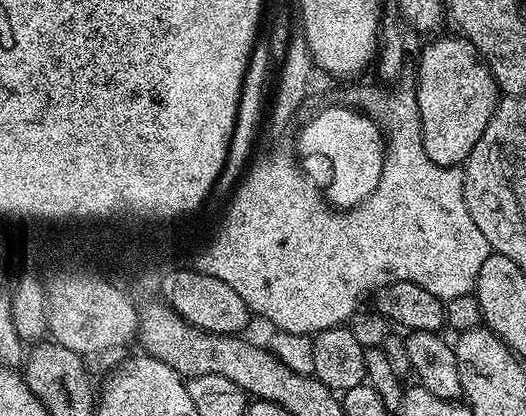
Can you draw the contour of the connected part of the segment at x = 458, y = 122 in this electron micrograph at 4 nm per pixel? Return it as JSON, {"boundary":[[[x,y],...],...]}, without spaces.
{"boundary":[[[458,33],[443,34],[428,38],[431,40],[419,55],[413,86],[423,148],[429,161],[442,167],[459,167],[466,164],[473,145],[481,141],[481,133],[485,133],[485,125],[489,125],[497,109],[501,92],[474,45]]]}

